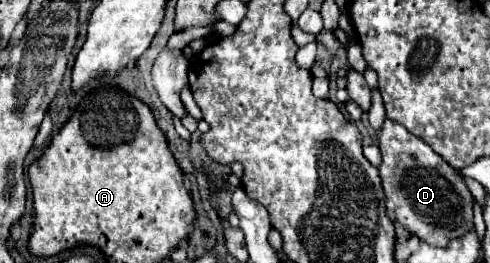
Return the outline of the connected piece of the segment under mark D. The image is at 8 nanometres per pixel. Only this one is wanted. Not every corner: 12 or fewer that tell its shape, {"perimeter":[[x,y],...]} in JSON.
{"perimeter":[[398,122],[376,136],[390,218],[444,246],[472,226],[462,176]]}

